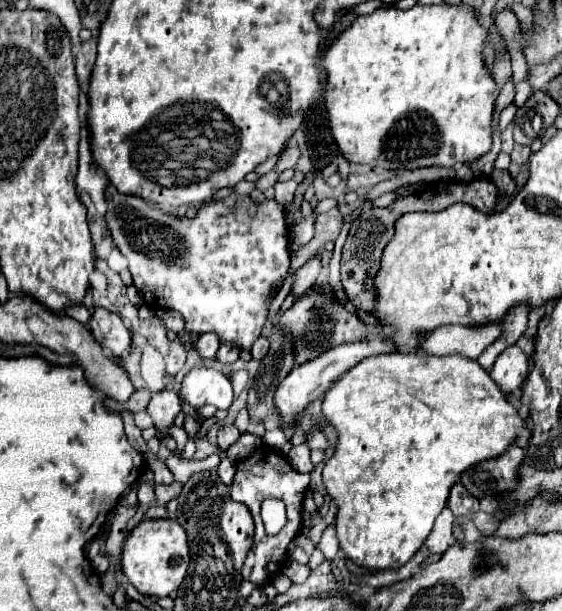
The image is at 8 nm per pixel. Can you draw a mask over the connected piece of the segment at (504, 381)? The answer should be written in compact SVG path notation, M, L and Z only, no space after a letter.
M509 346L507 350L503 350L501 356L495 360L493 368L489 370L491 378L505 394L517 390L523 384L527 372L529 372L527 356L519 346Z

